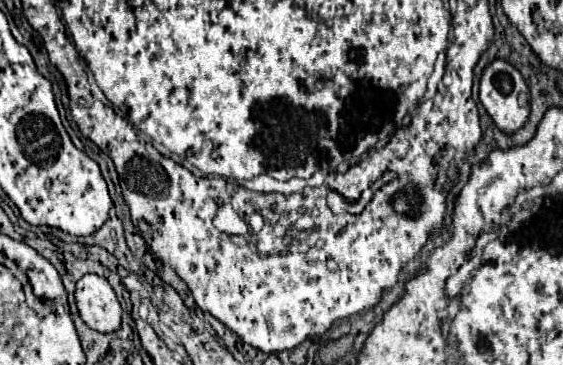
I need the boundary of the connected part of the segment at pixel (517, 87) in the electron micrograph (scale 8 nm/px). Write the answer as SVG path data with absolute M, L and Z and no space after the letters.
M496 58L482 70L482 76L480 76L480 102L502 132L510 134L510 132L518 130L520 126L524 126L524 122L528 118L528 112L530 112L530 102L528 100L530 100L530 94L528 94L526 82L524 82L520 70L514 68L508 60Z

